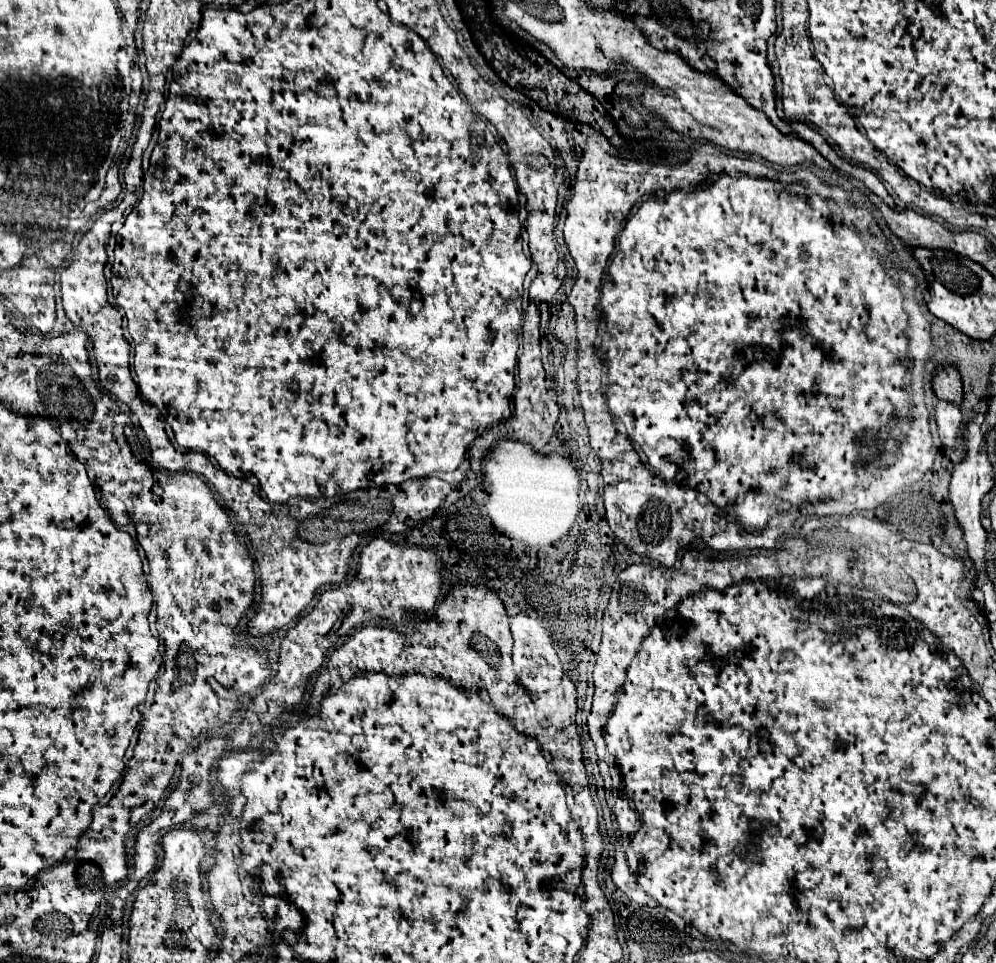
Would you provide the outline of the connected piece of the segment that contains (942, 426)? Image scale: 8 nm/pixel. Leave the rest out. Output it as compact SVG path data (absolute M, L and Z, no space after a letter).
M936 401L934 403L934 417L936 417L938 435L940 435L942 443L948 447L954 447L954 443L958 441L960 425L962 425L962 413L960 413L958 405L948 403L948 401Z

